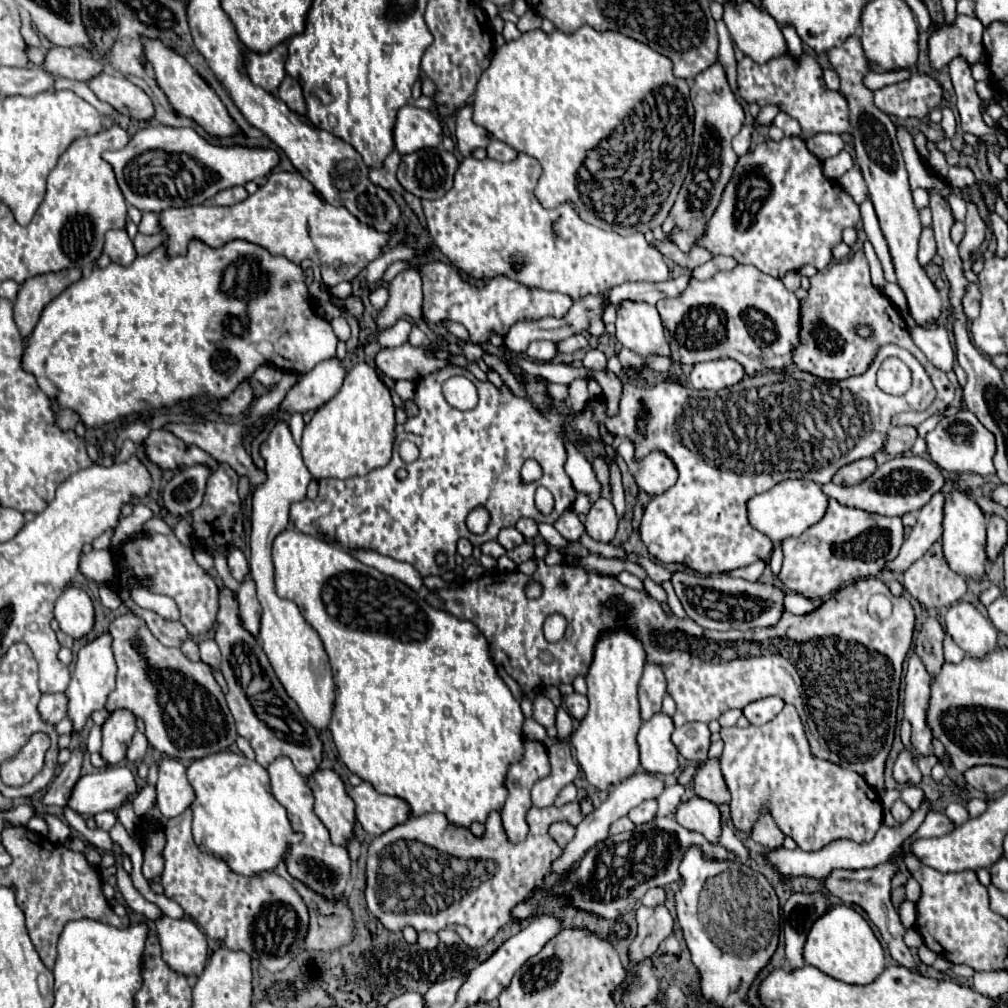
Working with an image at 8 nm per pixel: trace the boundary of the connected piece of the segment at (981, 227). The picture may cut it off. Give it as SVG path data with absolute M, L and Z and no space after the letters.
M968 203L966 235L964 235L962 243L960 243L960 255L962 255L962 259L968 259L970 253L980 247L980 243L984 241L984 231L986 231L986 223L980 219L976 205Z

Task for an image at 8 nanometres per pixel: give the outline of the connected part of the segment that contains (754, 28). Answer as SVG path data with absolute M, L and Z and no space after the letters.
M750 1L740 5L724 3L724 23L744 55L760 65L784 57L788 51L780 25Z

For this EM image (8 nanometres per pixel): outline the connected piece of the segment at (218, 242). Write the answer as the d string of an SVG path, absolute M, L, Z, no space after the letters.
M298 171L272 173L266 179L266 183L262 187L258 187L258 191L254 195L250 195L248 199L244 199L242 203L236 203L230 207L198 205L198 207L170 209L170 211L160 213L160 221L162 221L164 231L168 231L168 235L170 235L170 239L166 241L170 255L186 253L186 245L190 239L200 239L210 247L222 247L228 241L242 239L242 241L248 241L248 243L268 249L270 255L284 255L288 261L292 261L296 265L300 265L302 261L314 263L322 273L324 287L328 287L328 289L342 281L352 281L370 261L374 261L376 257L382 255L382 247L388 243L388 239L392 235L392 231L382 233L366 223L360 223L346 207L334 207L334 205L326 203L320 197L320 193L316 193L314 185L306 177L302 177Z

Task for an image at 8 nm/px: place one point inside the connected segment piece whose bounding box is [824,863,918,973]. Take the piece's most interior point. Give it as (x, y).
(870, 889)

